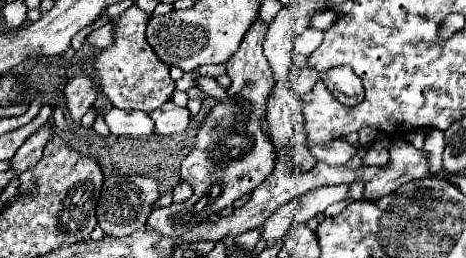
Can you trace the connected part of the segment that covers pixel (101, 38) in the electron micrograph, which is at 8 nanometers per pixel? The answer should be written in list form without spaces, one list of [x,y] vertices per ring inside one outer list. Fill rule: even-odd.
[[[107,23],[105,27],[89,33],[87,39],[85,39],[85,45],[97,47],[97,49],[105,49],[105,47],[109,47],[111,43],[113,43],[113,25],[111,25],[111,23]]]

